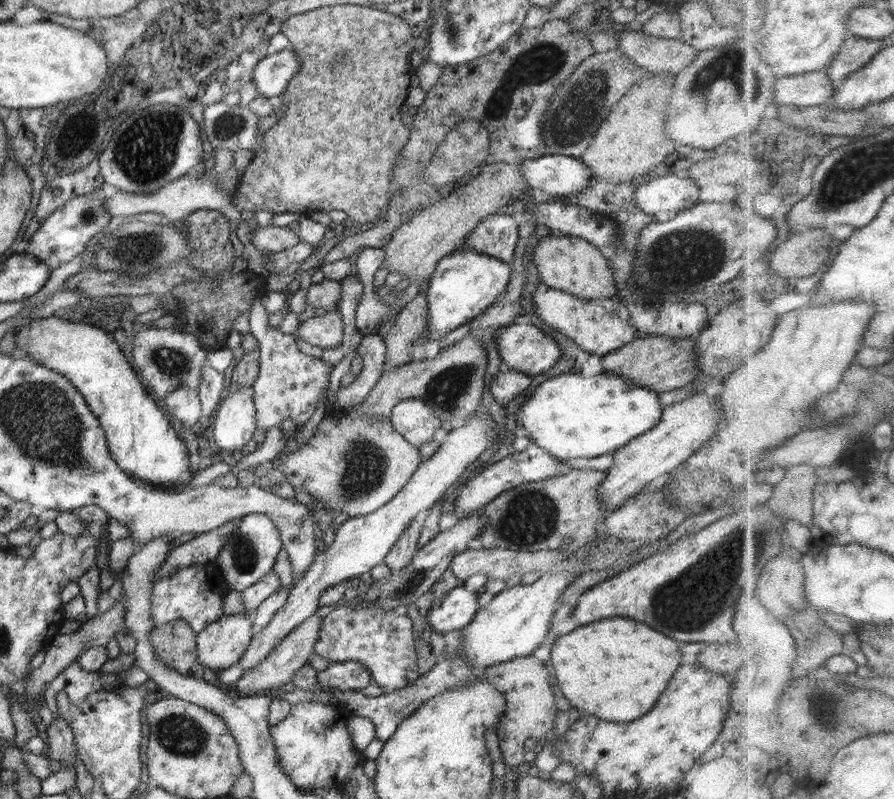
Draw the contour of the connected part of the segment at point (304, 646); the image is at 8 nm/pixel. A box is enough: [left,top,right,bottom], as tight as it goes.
[235,612,321,696]

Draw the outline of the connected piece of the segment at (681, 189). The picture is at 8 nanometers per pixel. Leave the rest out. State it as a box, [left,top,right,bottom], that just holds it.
[634,174,700,222]

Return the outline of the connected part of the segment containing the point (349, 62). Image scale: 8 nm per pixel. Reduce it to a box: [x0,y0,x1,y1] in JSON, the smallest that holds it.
[231,4,415,226]

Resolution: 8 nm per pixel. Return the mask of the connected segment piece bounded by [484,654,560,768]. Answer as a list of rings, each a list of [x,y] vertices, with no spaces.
[[[533,654],[497,666],[486,667],[484,670],[484,679],[492,687],[502,691],[506,699],[505,714],[500,718],[496,734],[499,738],[503,762],[510,768],[518,768],[524,760],[526,738],[536,738],[544,742],[546,734],[553,731],[553,725],[560,712],[554,701],[554,690],[550,684],[550,673],[547,667],[546,662]]]

